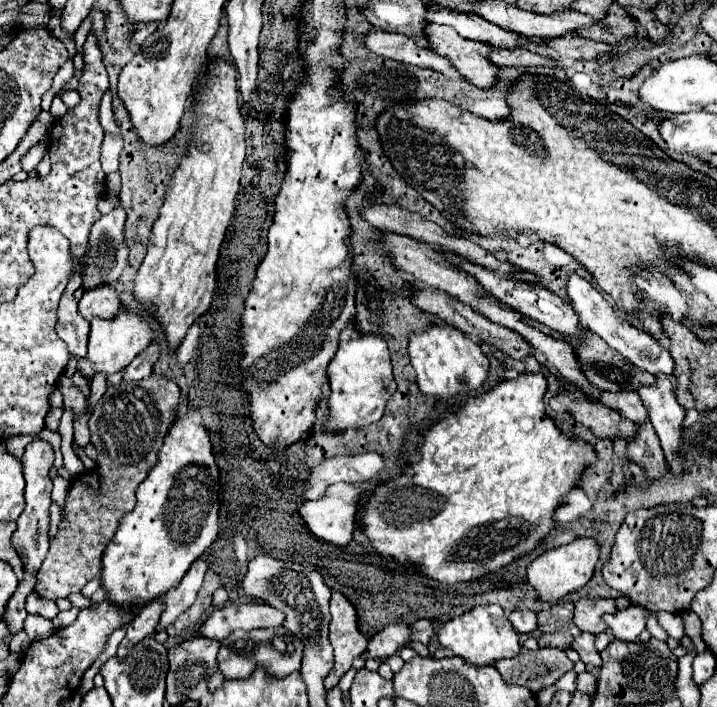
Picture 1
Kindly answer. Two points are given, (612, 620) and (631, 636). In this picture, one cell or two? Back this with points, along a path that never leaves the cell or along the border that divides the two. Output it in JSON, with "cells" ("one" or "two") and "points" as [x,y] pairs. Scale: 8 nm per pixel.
{"cells":"one","points":[[621,630]]}

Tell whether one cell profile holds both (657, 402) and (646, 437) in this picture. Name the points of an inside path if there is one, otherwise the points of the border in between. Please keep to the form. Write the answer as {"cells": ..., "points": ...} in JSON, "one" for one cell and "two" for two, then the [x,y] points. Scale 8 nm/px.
{"cells":"two","points":[[649,419],[652,423],[653,429],[656,431],[657,437],[660,439],[661,447],[663,453],[665,454],[667,465],[669,465],[670,472]]}

